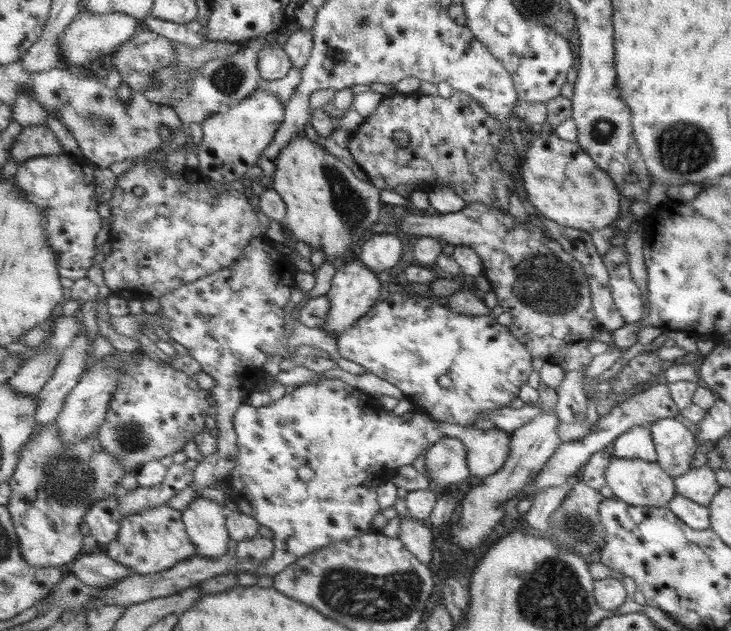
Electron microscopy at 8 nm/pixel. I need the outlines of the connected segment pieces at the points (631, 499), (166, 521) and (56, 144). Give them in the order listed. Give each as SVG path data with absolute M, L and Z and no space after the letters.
M611 456L604 473L606 486L613 497L630 506L666 507L675 496L672 479L659 468L658 464L638 459L619 459Z
M171 506L151 508L125 516L117 540L102 550L111 555L113 560L120 561L127 568L131 567L133 574L139 575L159 574L177 566L181 560L197 554L197 546L188 534L183 512Z
M48 125L24 127L17 144L11 148L11 158L18 165L33 157L63 153L63 144Z

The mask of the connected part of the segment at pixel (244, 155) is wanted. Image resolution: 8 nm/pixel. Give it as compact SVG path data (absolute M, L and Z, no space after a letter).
M259 89L253 96L209 116L200 124L202 139L196 147L198 170L221 183L243 179L244 174L257 166L263 150L273 142L277 129L285 122L284 108L285 104L281 106L273 93Z

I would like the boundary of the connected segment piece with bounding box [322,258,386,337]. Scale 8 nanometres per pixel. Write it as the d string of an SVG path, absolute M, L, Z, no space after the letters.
M361 258L338 264L330 283L331 287L325 295L331 301L331 310L327 314L327 324L322 328L331 336L339 337L344 334L349 327L353 327L353 323L357 323L357 319L369 314L369 311L386 295L385 285L379 280L377 273L365 266Z

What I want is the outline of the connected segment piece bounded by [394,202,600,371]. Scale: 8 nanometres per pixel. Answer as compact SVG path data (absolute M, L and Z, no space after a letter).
M481 202L467 203L459 212L437 213L430 216L413 208L399 209L397 222L395 220L394 223L399 226L399 230L408 234L408 238L412 235L431 236L454 246L467 246L477 251L477 256L483 261L482 276L488 280L490 290L496 295L496 304L511 315L511 323L507 327L511 329L512 335L525 348L528 348L533 357L555 364L563 371L575 370L589 364L592 355L587 351L587 342L593 340L591 333L600 325L597 324L593 310L591 310L591 296L589 286L583 276L583 268L540 227L532 223L517 224L513 216L509 216L505 210L489 208Z

